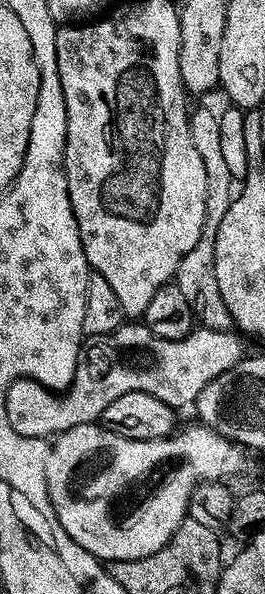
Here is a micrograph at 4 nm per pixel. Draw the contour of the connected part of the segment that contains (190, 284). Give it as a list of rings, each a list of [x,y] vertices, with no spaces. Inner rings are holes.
[[[198,108],[189,113],[190,137],[196,146],[196,154],[204,162],[206,175],[206,205],[204,206],[204,226],[200,234],[200,242],[184,254],[178,267],[176,283],[180,294],[184,294],[188,306],[192,306],[194,319],[203,328],[211,328],[217,332],[229,332],[234,328],[232,314],[228,314],[228,306],[224,306],[224,294],[220,294],[220,286],[216,282],[216,234],[220,222],[224,222],[224,214],[228,214],[228,206],[232,193],[236,188],[236,181],[232,174],[228,174],[228,166],[224,163],[220,147],[220,126],[218,116],[210,113],[206,108]]]

